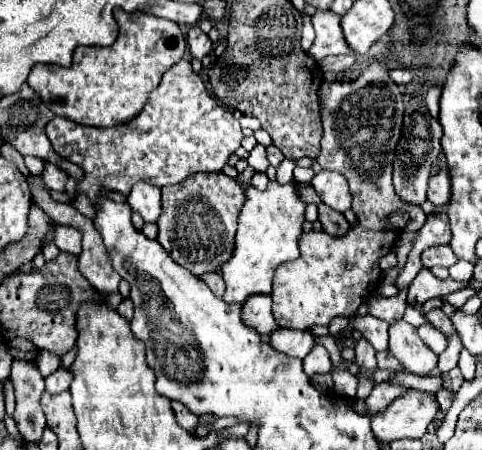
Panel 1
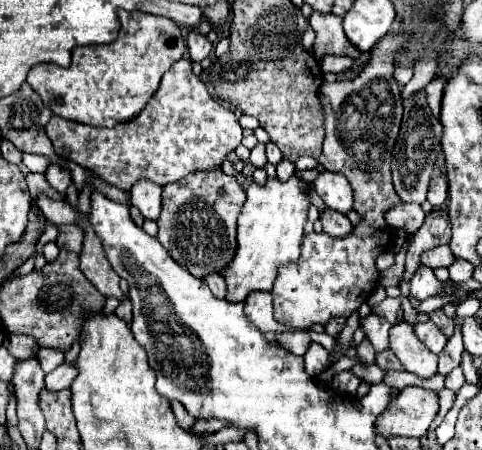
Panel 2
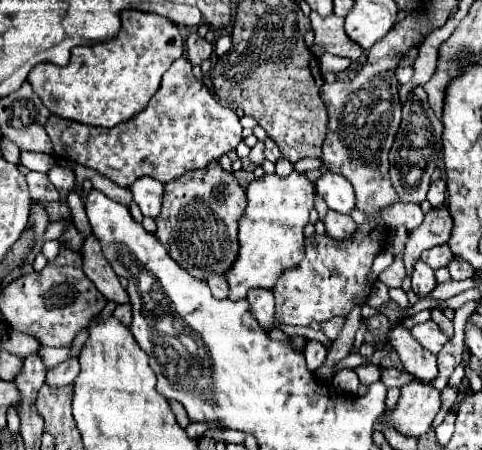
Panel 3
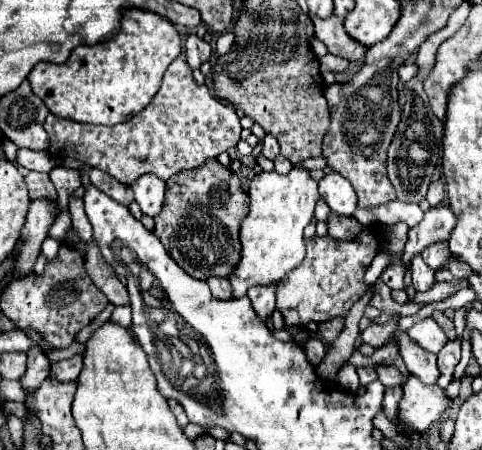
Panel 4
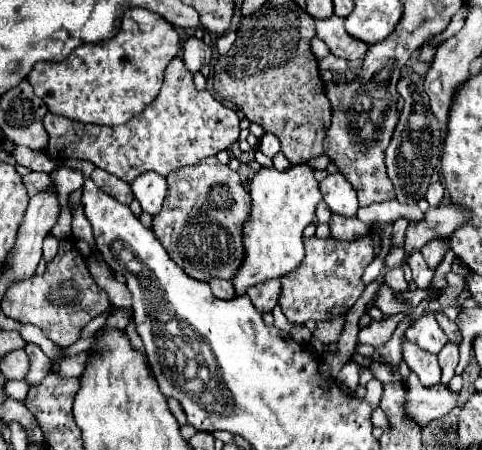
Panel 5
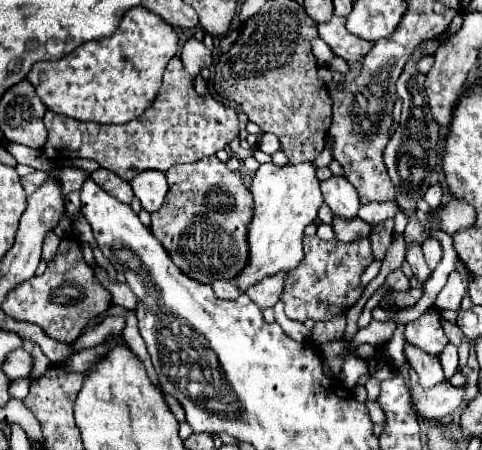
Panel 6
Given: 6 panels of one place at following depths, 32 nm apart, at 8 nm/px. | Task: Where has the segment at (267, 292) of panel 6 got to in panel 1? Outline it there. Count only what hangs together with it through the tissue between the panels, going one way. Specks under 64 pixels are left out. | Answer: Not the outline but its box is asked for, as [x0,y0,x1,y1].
[242,296,276,334]

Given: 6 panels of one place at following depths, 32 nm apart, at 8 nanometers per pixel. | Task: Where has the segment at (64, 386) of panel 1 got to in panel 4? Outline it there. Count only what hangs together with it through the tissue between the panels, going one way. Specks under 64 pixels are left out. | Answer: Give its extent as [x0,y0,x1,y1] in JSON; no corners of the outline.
[48,354,82,382]

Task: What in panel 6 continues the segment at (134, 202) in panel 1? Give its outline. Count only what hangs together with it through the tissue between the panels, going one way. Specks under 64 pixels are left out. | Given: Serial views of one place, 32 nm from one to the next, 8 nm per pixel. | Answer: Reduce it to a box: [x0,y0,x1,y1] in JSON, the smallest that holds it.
[132,172,168,212]

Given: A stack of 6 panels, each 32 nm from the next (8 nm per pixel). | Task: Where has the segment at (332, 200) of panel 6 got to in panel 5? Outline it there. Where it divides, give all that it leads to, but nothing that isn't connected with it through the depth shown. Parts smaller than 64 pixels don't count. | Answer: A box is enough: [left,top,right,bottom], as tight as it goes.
[320,174,358,216]

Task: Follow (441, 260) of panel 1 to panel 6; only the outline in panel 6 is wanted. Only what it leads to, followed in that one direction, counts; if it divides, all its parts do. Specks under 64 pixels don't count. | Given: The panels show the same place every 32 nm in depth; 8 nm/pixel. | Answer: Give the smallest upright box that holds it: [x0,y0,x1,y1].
[422,238,442,270]

